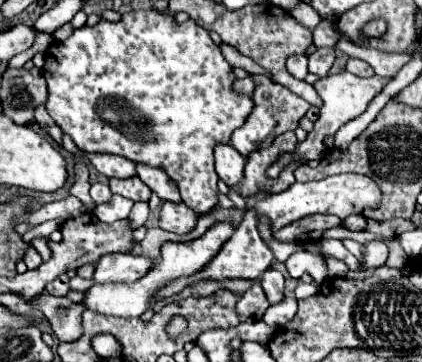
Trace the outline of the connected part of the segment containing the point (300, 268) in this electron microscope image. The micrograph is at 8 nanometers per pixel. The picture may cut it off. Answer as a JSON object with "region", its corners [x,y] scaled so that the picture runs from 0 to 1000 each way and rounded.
{"region":[[[701,693],[701,699],[692,699],[682,710],[682,721],[678,721],[678,743],[682,743],[687,765],[697,765],[697,771],[716,765],[720,754],[735,754],[754,787],[773,771],[768,710],[730,699],[730,693]]]}

